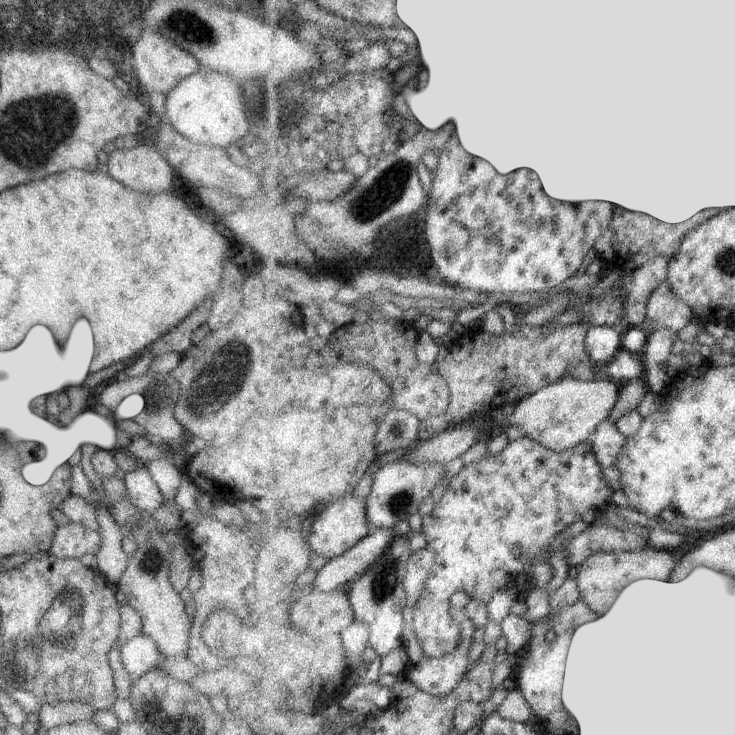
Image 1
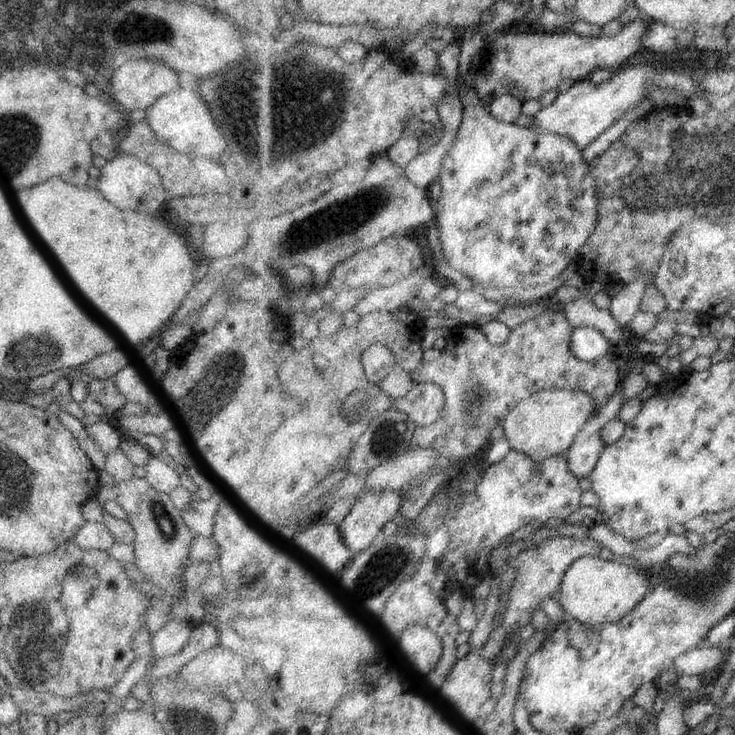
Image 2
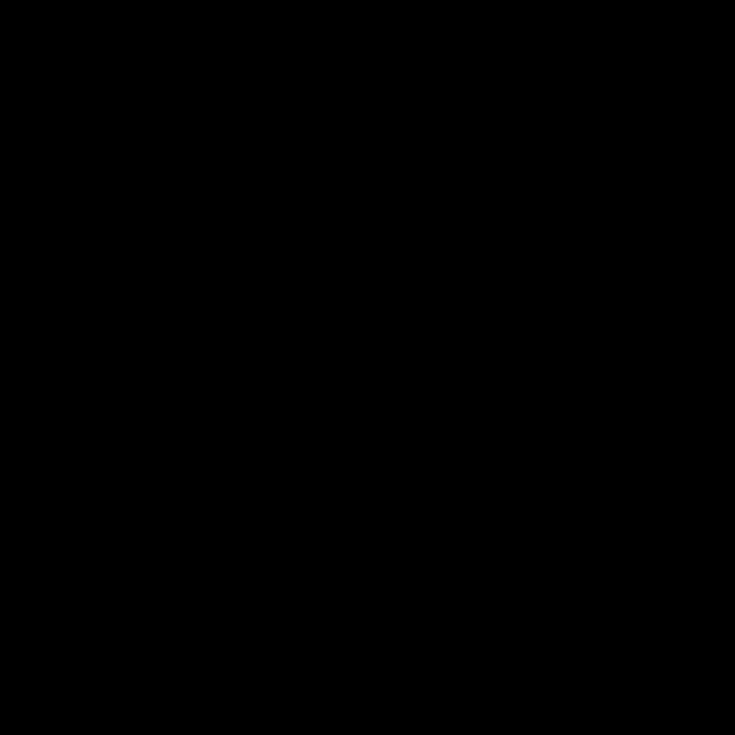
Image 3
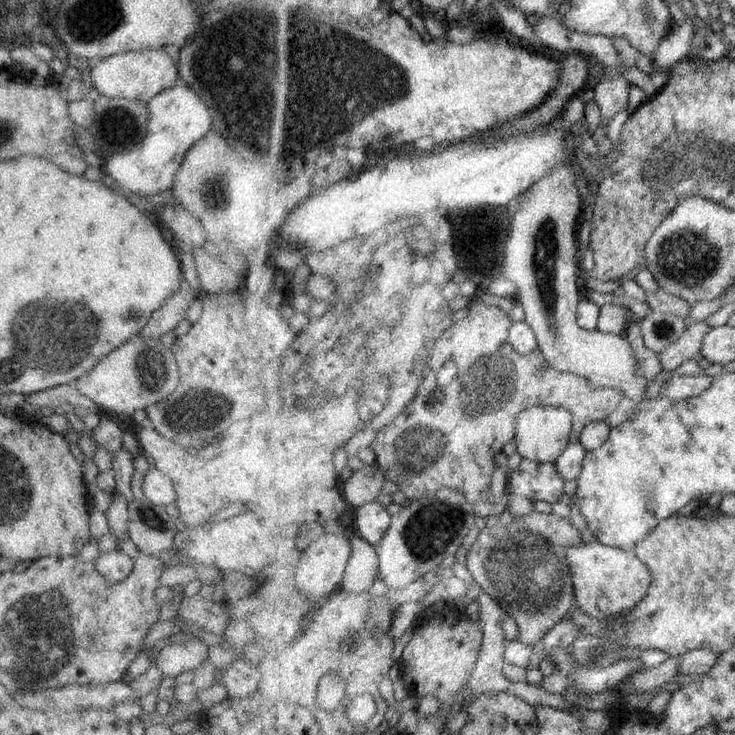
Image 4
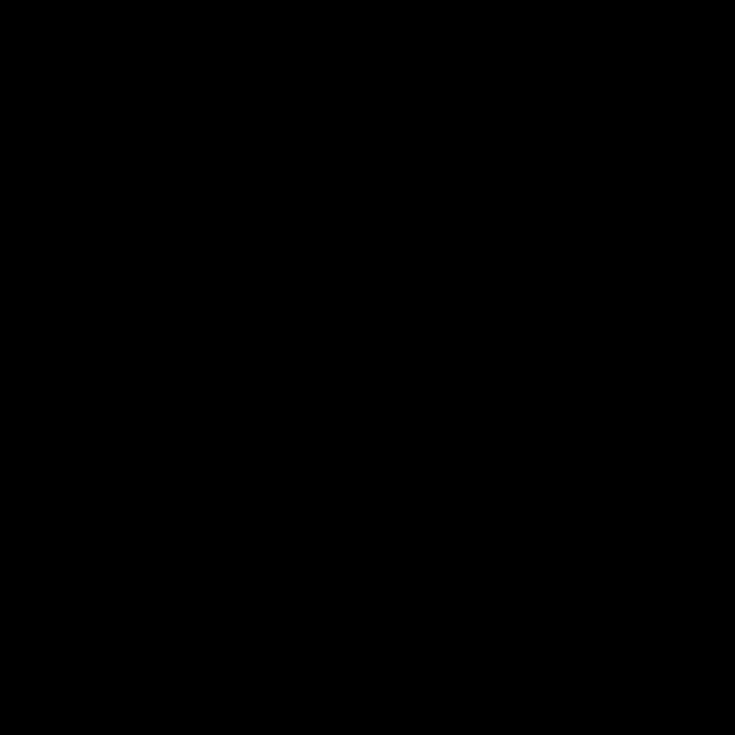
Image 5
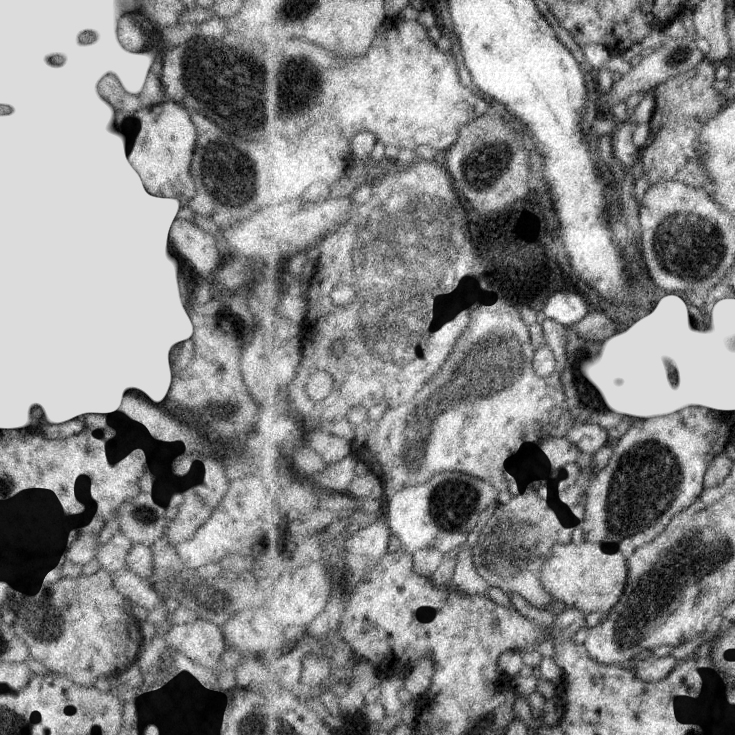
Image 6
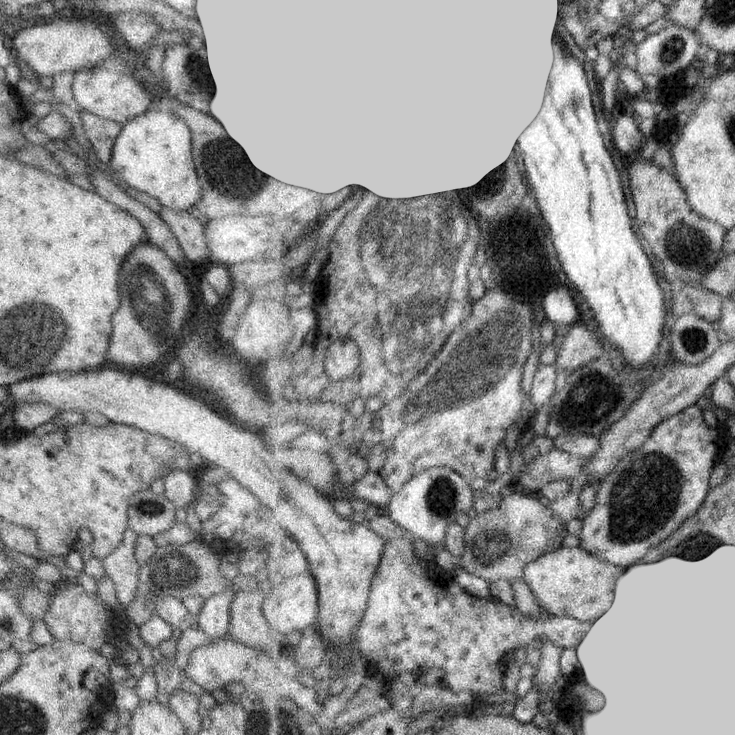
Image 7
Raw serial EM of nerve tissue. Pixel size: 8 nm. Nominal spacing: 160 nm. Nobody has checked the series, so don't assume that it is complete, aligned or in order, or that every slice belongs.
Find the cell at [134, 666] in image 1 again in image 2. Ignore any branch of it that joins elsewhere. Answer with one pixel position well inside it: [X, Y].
[166, 642]

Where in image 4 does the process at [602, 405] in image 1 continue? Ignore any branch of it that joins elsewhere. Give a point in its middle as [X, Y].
[543, 435]

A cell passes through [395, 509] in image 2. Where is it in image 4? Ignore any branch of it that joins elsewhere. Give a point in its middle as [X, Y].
[372, 522]

